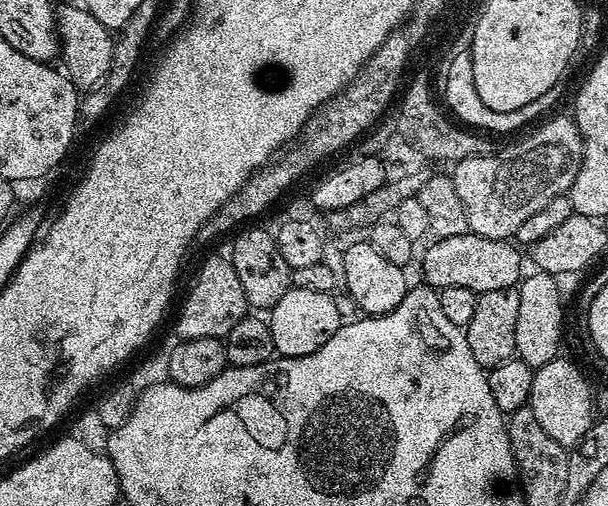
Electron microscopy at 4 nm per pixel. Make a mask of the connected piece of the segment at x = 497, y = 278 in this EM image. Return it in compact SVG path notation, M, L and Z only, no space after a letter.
M467 232L460 236L434 238L431 243L422 254L422 274L426 277L423 278L425 285L438 290L453 287L472 288L472 292L479 295L496 292L496 288L517 287L524 277L523 251L513 241L505 238L485 238Z

